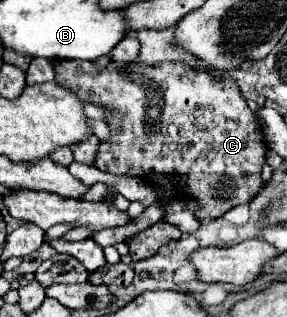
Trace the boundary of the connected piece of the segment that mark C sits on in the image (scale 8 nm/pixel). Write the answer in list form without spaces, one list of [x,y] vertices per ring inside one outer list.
[[[57,59],[53,61],[55,65],[55,81],[61,83],[63,87],[75,91],[83,101],[87,99],[89,103],[97,103],[97,105],[107,105],[115,111],[113,115],[113,121],[109,121],[107,125],[111,127],[111,139],[109,141],[101,141],[99,145],[99,157],[97,157],[97,163],[95,167],[103,169],[103,171],[109,171],[109,173],[115,173],[115,175],[131,175],[131,177],[143,177],[147,173],[161,173],[161,175],[167,175],[169,181],[173,181],[177,187],[181,187],[189,197],[197,199],[201,203],[199,211],[197,211],[197,217],[199,219],[217,219],[217,217],[223,217],[229,209],[241,205],[241,203],[249,203],[261,189],[261,167],[265,165],[265,143],[261,145],[261,131],[259,131],[259,121],[255,119],[255,113],[247,107],[245,99],[241,97],[239,93],[239,87],[225,79],[225,81],[217,81],[213,77],[209,77],[207,73],[203,71],[193,71],[191,67],[183,65],[183,63],[163,63],[159,67],[141,67],[141,65],[135,65],[135,63],[127,63],[127,65],[117,65],[117,63],[109,63],[107,67],[103,69],[97,69],[93,63],[79,63],[79,61],[69,61],[69,59]]]

